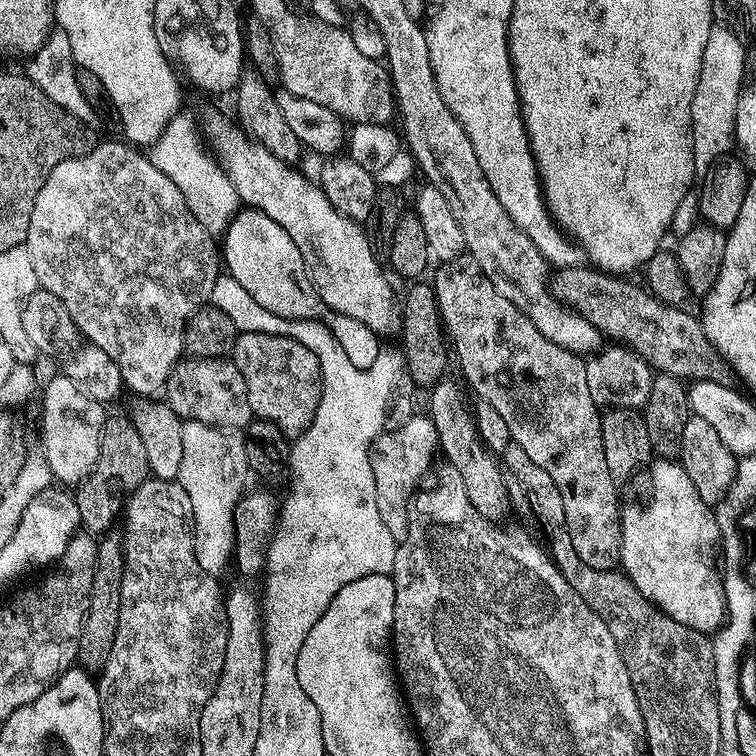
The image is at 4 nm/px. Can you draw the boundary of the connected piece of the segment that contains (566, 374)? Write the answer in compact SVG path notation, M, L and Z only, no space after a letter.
M470 255L450 258L439 265L434 287L440 307L440 318L450 335L454 354L460 358L460 370L468 384L489 404L497 416L506 418L508 435L530 454L554 478L558 494L562 494L562 510L566 510L566 526L570 530L572 553L582 558L585 569L593 568L596 574L610 572L621 567L622 554L622 503L618 485L610 478L610 466L606 466L604 428L600 424L601 409L596 407L590 390L586 387L585 357L575 356L562 346L554 346L550 338L538 331L538 326L494 290L494 282L482 274L482 266Z

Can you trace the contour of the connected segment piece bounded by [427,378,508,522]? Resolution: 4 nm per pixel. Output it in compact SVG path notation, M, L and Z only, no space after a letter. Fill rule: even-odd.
M451 378L439 380L431 385L432 397L428 400L427 415L436 429L439 451L444 452L447 463L458 474L462 474L462 482L466 486L466 498L470 498L470 506L482 514L482 518L500 522L508 512L508 484L504 481L505 469L501 461L486 447L480 439L477 421L468 410L468 402L463 392Z

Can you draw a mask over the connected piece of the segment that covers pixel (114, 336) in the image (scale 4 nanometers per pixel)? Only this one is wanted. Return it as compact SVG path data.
M119 142L120 144L104 144L97 143L95 148L90 150L90 154L79 156L78 158L70 158L66 162L58 162L58 166L54 166L54 170L50 170L50 174L42 182L42 190L38 190L38 198L34 198L34 211L30 213L30 230L28 237L25 238L23 245L30 252L31 265L37 275L37 282L43 291L54 294L64 303L66 310L70 310L70 318L74 318L77 333L84 337L89 343L92 343L102 350L106 350L106 354L110 354L110 358L114 358L114 362L118 366L118 370L122 374L125 385L130 389L133 388L136 394L144 398L152 398L157 395L156 391L163 389L167 385L172 368L185 355L184 351L184 327L188 324L188 319L200 308L205 307L209 303L212 291L214 290L214 282L222 275L222 256L218 251L217 241L202 226L202 222L198 222L198 218L194 218L194 214L190 214L190 206L186 206L186 198L182 198L182 190L178 190L178 186L174 186L174 182L170 182L170 178L166 178L166 174L162 174L162 170L158 170L158 166L154 166L151 159L147 155L144 156L143 151L137 150L128 142Z

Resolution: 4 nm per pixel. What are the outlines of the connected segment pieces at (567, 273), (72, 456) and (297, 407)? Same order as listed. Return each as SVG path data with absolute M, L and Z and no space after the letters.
M595 266L556 268L550 276L554 298L577 312L590 326L600 331L601 337L617 345L630 348L645 360L657 373L672 375L683 382L709 380L727 388L737 383L732 367L717 354L706 338L706 330L699 319L683 307L666 304L652 294L643 283L635 284L632 278L609 274Z
M67 374L49 378L40 400L40 438L44 442L43 461L50 466L57 485L79 486L94 470L102 446L104 408L101 401L90 398Z
M260 332L239 333L230 356L246 382L253 417L274 422L289 438L301 436L314 422L324 393L320 359L294 338Z

